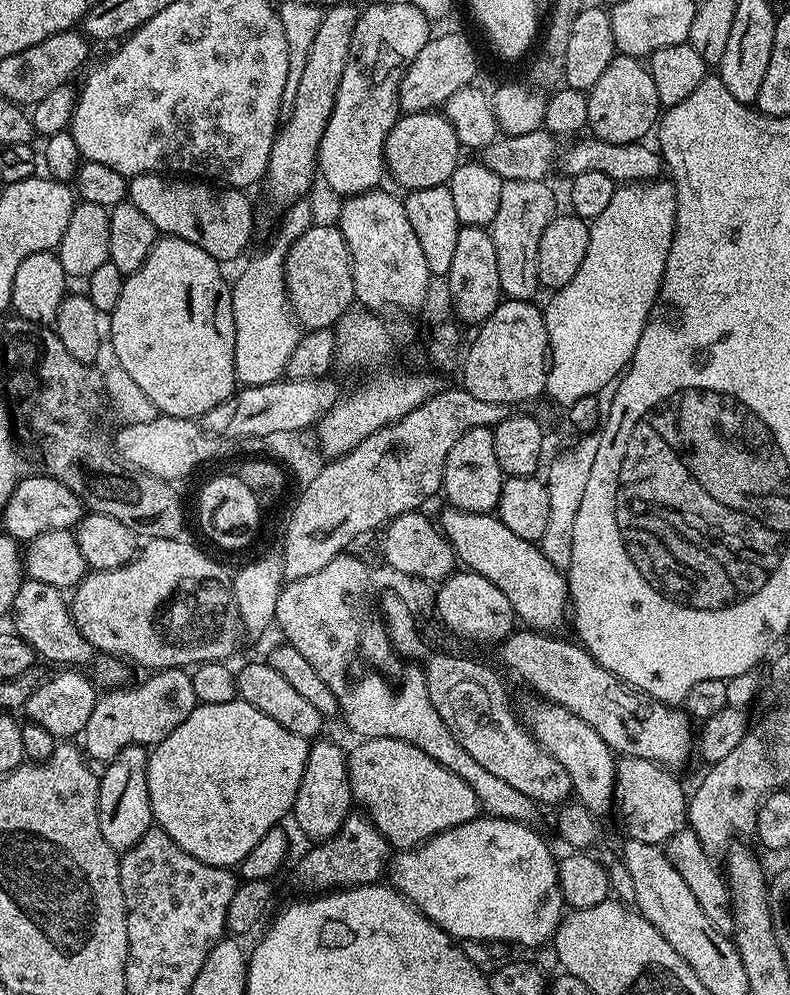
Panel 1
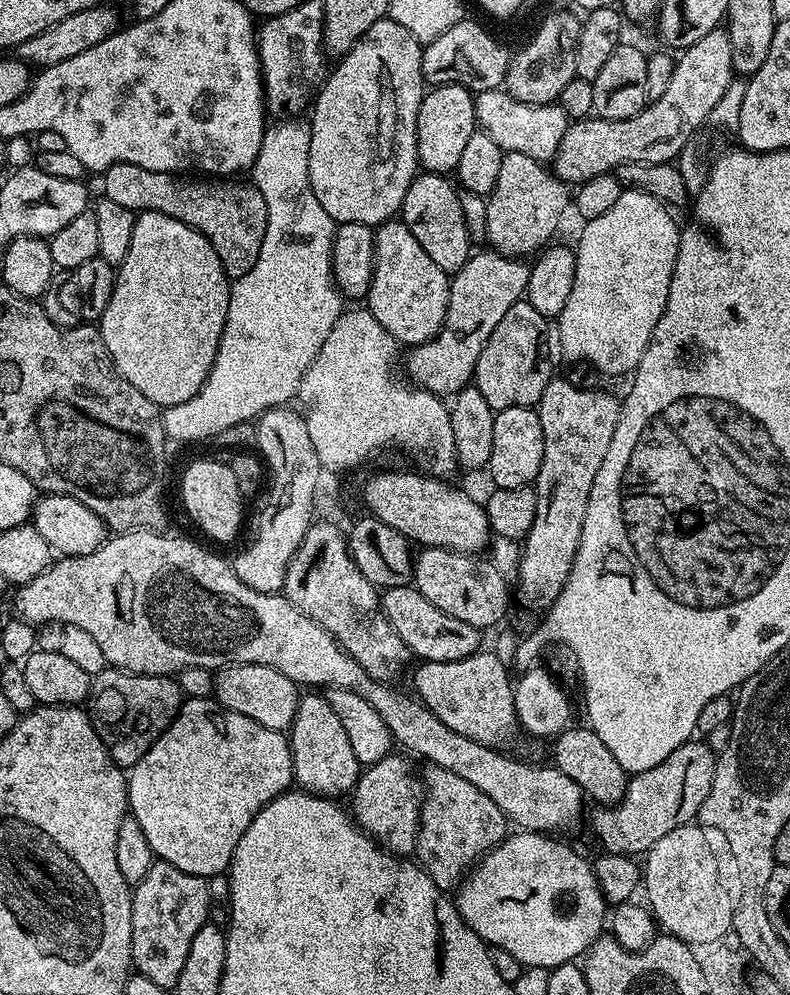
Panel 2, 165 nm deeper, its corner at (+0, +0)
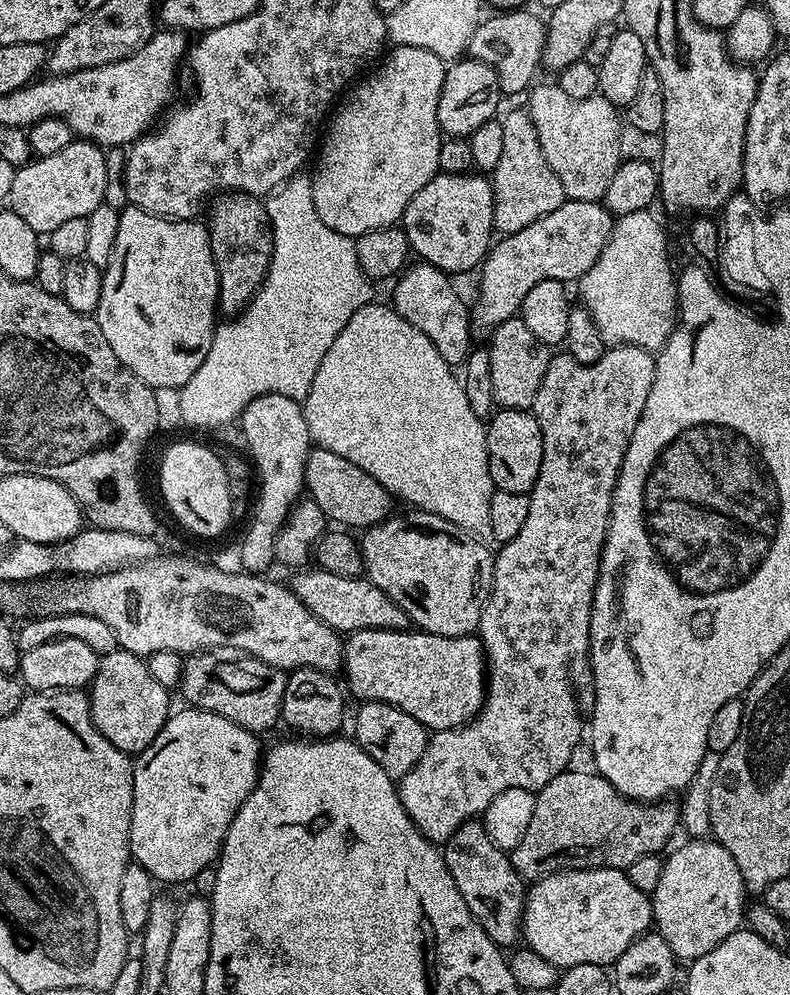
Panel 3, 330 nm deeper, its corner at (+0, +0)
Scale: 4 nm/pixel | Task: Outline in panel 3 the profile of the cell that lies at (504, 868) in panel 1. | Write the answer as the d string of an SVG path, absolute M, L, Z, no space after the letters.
M565 868L563 872L552 872L535 881L524 898L523 943L532 948L534 954L542 954L542 958L554 962L554 966L561 970L583 964L615 965L622 950L652 927L649 893L638 890L622 868Z

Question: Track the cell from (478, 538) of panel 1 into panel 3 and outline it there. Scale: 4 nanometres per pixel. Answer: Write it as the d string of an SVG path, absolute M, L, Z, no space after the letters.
M319 446L313 447L308 453L304 471L304 487L310 499L318 502L325 517L331 523L332 520L336 523L333 525L343 526L348 530L373 528L374 525L388 519L394 512L392 508L394 497L384 489L382 482L370 478L366 470L358 470L354 462L346 462L346 458Z

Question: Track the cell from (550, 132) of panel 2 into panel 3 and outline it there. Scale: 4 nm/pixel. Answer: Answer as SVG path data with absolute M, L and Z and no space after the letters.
M559 83L539 84L527 93L526 111L538 130L542 154L546 154L550 170L558 174L558 182L562 182L562 190L567 199L603 201L606 186L610 186L614 170L618 170L622 163L621 113L615 104L599 94L579 100L568 97Z

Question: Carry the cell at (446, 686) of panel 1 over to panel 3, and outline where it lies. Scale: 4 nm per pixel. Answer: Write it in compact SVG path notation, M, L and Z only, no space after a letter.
M358 630L351 633L344 640L344 663L342 665L343 675L348 675L348 684L346 688L349 693L352 692L356 696L360 696L361 701L380 700L384 704L392 704L395 708L406 710L406 714L410 714L410 718L418 718L418 722L422 722L425 728L429 730L439 730L442 728L458 728L462 724L476 717L480 713L480 707L484 704L486 695L486 661L484 659L484 646L480 643L475 635L471 636L439 636L438 634L430 634L419 630Z

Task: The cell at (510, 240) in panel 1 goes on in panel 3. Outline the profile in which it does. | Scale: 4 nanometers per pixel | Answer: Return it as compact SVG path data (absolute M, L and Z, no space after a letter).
M523 107L516 108L513 112L508 112L500 120L502 126L502 159L498 161L498 166L490 174L492 181L492 193L494 194L494 228L497 233L507 234L526 230L530 222L538 222L546 214L558 210L565 202L562 182L558 182L558 174L550 170L550 162L546 162L546 154L542 154L542 146L538 138L538 130L534 122L528 117L527 111Z

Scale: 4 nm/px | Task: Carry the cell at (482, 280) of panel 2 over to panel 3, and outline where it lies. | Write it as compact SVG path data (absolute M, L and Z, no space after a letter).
M565 199L563 206L538 218L538 222L530 222L526 230L509 232L501 235L489 248L483 264L478 269L480 275L480 293L476 296L476 308L471 309L473 329L491 330L498 327L503 320L511 320L517 315L530 290L543 280L563 280L565 282L579 281L580 277L598 262L602 250L612 233L614 217L599 200L569 200Z

